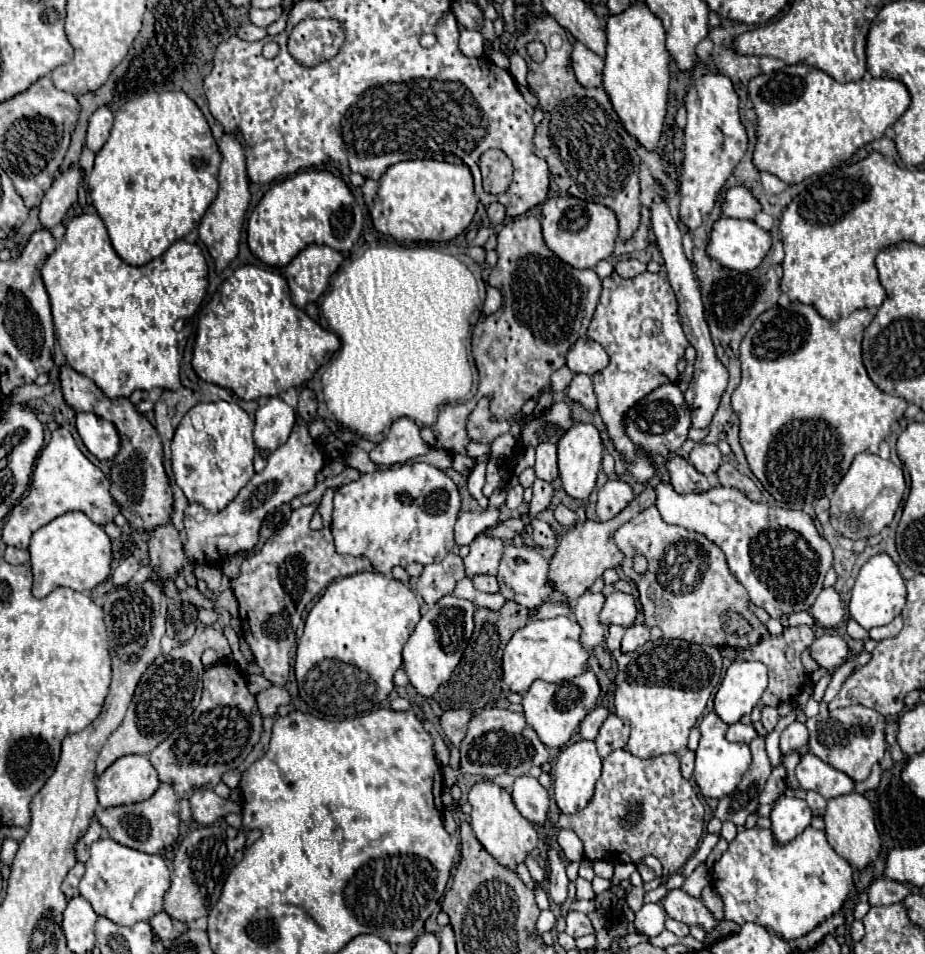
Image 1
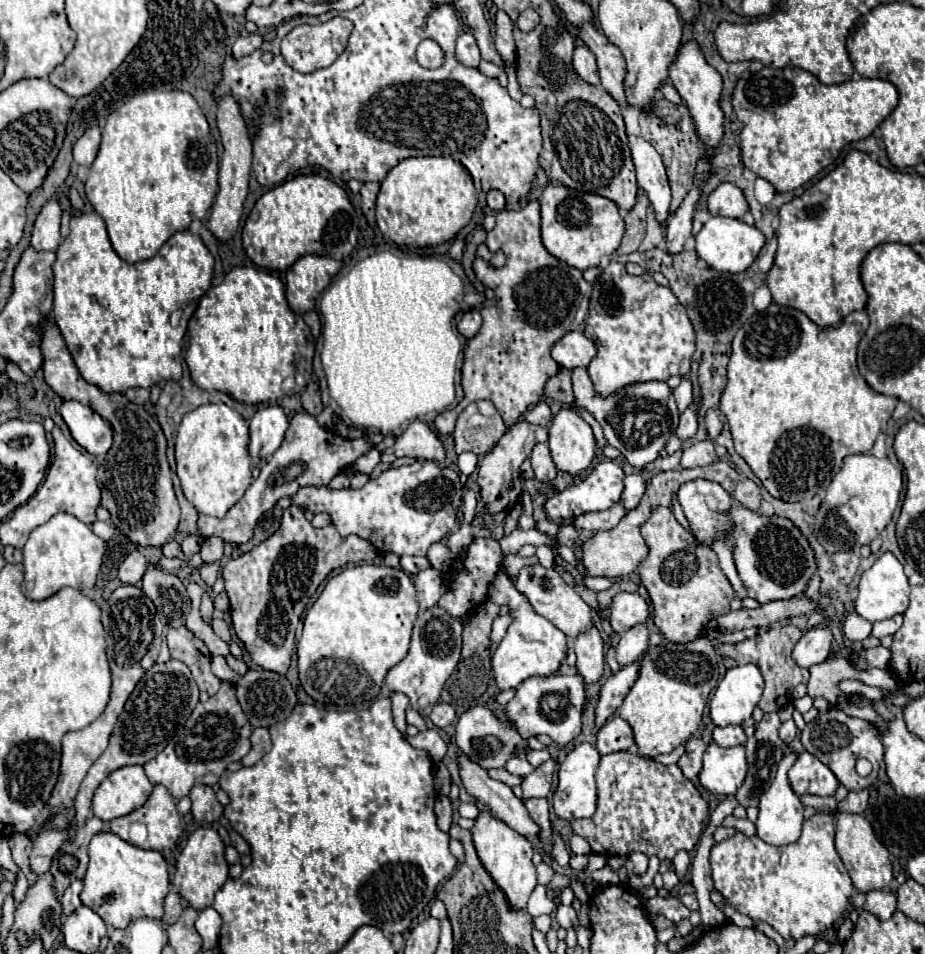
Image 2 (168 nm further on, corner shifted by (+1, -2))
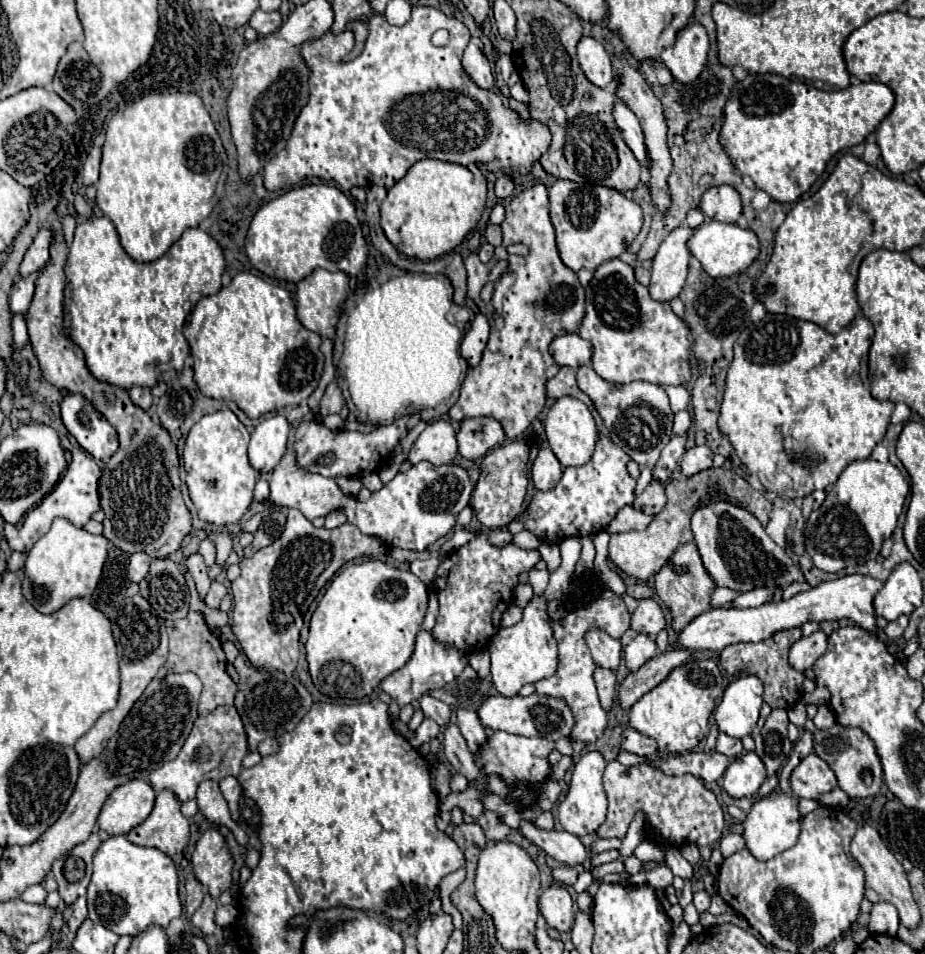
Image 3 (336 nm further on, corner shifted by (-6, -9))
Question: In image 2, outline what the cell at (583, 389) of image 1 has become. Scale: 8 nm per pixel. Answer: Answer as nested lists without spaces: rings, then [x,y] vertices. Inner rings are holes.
[[[577,367],[573,369],[573,393],[577,397],[577,403],[589,409],[603,427],[607,445],[617,447],[621,455],[629,461],[629,465],[633,465],[635,469],[643,469],[645,465],[657,459],[661,447],[675,433],[679,423],[679,411],[673,393],[663,381],[645,381],[637,385],[627,385],[625,389],[609,397],[601,397],[595,393],[587,369]]]

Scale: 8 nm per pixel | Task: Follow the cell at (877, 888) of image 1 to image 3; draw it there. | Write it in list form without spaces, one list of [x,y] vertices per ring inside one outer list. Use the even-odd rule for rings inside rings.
[[[876,902],[870,912],[870,932],[872,934],[888,934],[896,936],[896,930],[900,926],[898,910],[890,902]]]

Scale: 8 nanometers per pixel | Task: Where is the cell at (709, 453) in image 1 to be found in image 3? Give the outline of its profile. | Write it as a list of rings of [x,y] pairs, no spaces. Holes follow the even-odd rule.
[[[694,446],[694,448],[686,450],[682,464],[680,464],[682,474],[694,476],[706,468],[712,468],[712,458],[714,458],[714,452],[708,446]]]

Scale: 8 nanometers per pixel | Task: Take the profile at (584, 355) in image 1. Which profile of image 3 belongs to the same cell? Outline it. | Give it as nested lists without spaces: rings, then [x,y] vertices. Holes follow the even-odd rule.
[[[564,334],[552,340],[550,352],[558,366],[580,368],[592,362],[592,344],[578,334]]]

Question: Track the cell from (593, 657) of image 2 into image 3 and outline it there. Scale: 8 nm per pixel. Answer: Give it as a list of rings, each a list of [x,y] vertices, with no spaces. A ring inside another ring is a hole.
[[[596,668],[594,680],[596,680],[596,688],[598,688],[598,698],[604,706],[604,710],[610,710],[610,706],[614,702],[614,694],[616,694],[616,674],[608,668]]]

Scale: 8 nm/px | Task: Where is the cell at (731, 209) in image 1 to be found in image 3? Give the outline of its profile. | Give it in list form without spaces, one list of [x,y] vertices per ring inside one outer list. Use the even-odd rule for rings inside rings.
[[[716,186],[704,192],[700,210],[712,220],[736,222],[742,216],[742,200],[732,186]]]

